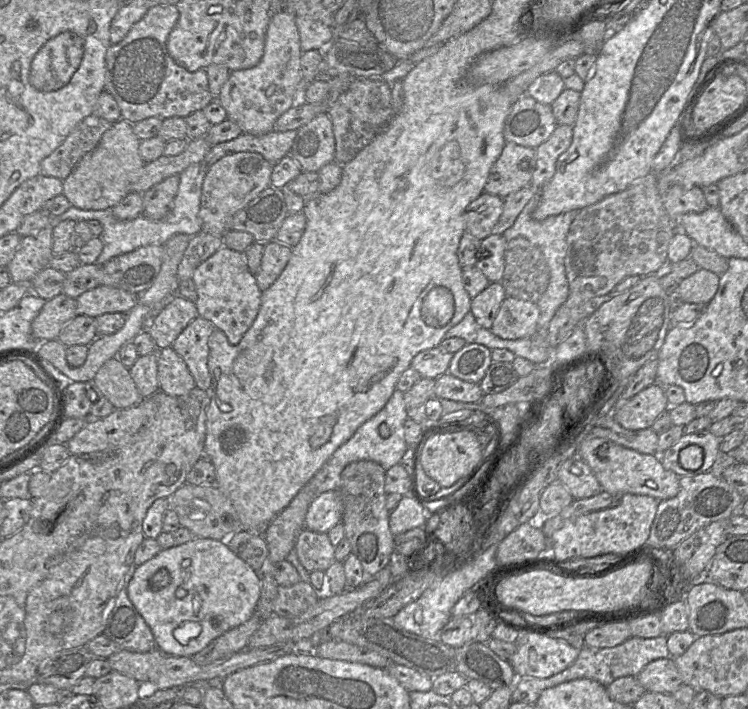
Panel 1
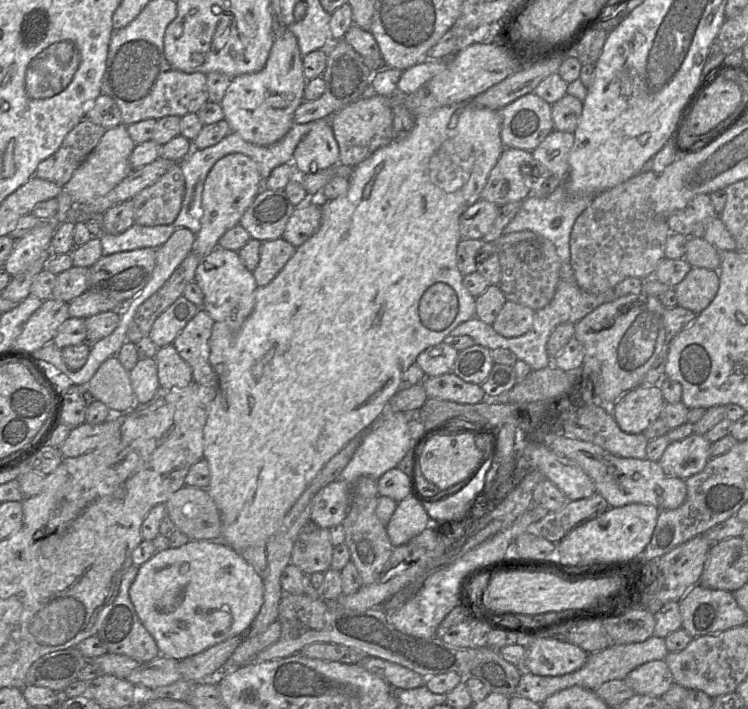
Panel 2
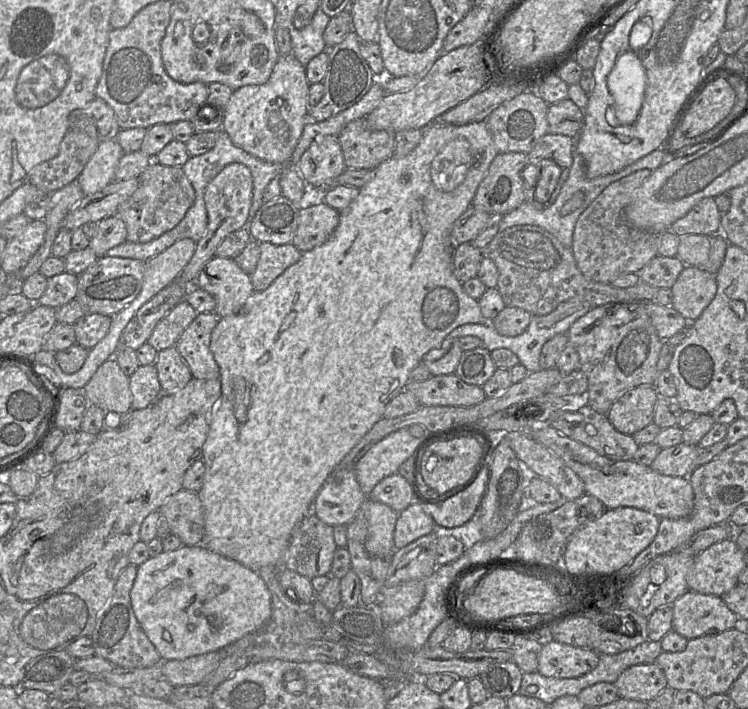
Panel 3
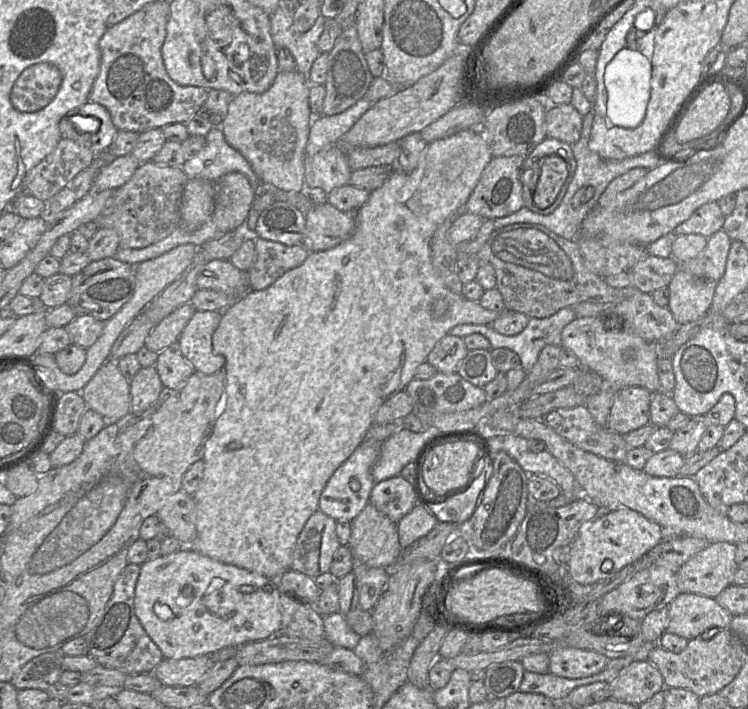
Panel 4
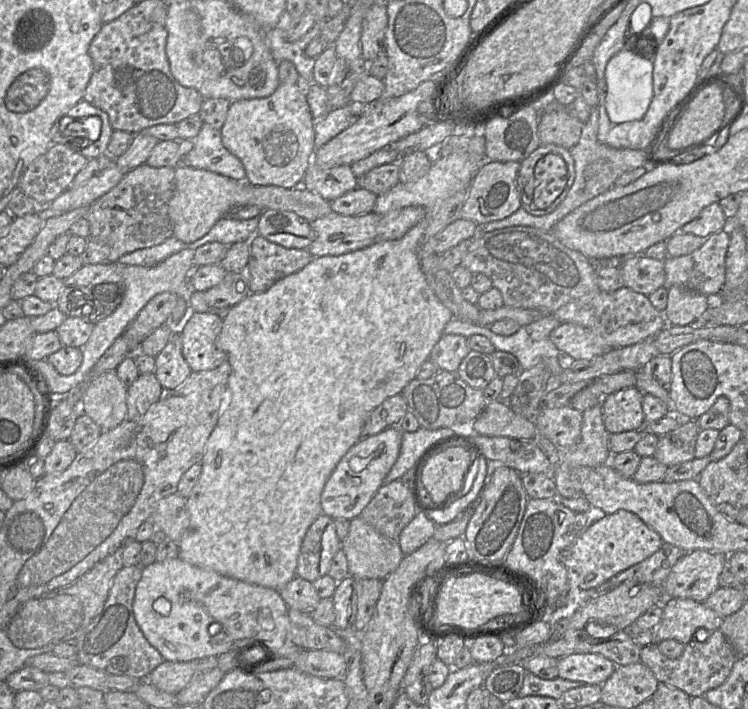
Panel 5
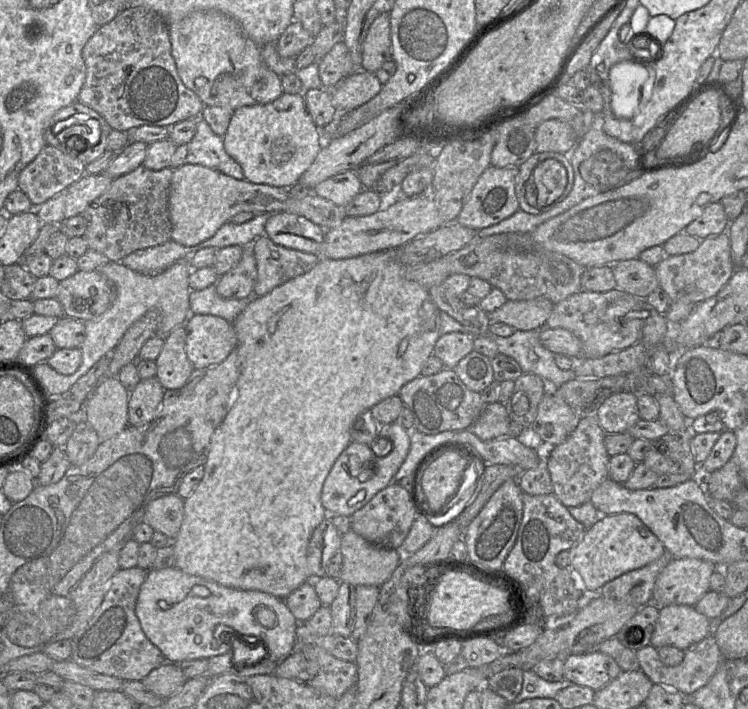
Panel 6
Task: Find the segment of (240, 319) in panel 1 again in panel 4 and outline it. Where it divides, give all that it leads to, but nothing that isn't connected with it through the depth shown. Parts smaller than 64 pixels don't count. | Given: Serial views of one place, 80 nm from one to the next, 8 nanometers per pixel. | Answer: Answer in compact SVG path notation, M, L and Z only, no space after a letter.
M211 260L197 276L197 289L221 291L235 303L249 291L247 273L236 268L229 260Z

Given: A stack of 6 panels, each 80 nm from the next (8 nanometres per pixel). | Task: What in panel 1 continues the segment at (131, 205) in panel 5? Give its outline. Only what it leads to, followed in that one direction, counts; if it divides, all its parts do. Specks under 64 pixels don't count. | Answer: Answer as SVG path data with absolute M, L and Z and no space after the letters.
M180 174L173 175L143 193L142 215L150 220L162 220L173 209L180 183Z

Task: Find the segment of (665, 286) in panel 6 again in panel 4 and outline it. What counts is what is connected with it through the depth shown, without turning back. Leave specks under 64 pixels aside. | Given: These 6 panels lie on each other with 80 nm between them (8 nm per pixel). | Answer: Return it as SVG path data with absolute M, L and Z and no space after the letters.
M720 230L708 238L706 248L697 257L680 263L680 268L695 277L718 283L725 273L731 243L730 237Z

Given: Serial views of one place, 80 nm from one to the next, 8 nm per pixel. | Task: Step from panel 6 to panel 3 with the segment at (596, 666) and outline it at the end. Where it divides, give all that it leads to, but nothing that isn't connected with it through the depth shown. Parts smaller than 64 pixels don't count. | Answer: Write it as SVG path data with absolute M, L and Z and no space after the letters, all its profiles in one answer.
M555 640L537 649L537 672L546 677L573 678L593 670L599 653L591 648L581 648Z

